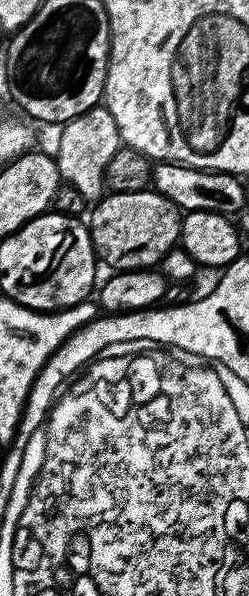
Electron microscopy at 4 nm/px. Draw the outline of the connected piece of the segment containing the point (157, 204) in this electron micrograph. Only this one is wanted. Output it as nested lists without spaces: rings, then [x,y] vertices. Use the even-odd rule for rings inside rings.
[[[146,189],[132,193],[111,192],[110,197],[103,196],[103,201],[89,210],[88,228],[97,260],[111,265],[111,270],[154,269],[179,244],[183,210],[165,192],[150,192]]]

